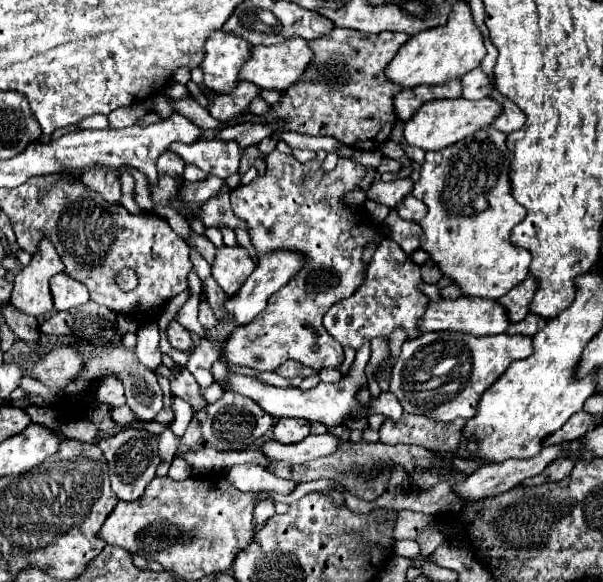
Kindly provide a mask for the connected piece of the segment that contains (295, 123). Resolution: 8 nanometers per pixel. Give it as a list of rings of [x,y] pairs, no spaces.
[[[335,28],[331,34],[321,36],[317,40],[311,40],[309,46],[313,48],[315,56],[309,66],[309,70],[303,74],[303,78],[293,84],[289,90],[283,92],[281,102],[271,106],[271,112],[263,118],[267,122],[273,122],[275,118],[283,118],[287,124],[279,130],[293,130],[299,134],[309,136],[333,136],[341,144],[357,148],[357,150],[377,150],[385,140],[389,140],[389,134],[395,126],[395,110],[393,110],[393,98],[401,90],[397,84],[387,82],[383,70],[387,62],[397,54],[397,50],[407,42],[407,34],[365,34],[349,28]]]

